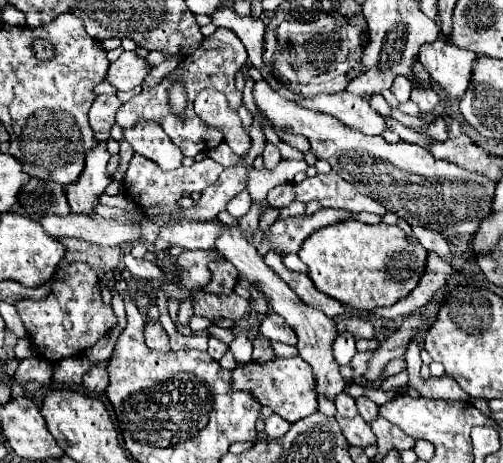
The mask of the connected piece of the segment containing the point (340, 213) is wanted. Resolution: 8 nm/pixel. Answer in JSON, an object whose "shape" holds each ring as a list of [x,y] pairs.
{"shape":[[[319,209],[313,215],[303,213],[295,217],[279,217],[267,229],[261,227],[257,227],[255,231],[243,229],[243,237],[251,241],[255,249],[259,249],[263,241],[267,241],[269,251],[279,253],[279,257],[285,257],[289,253],[297,253],[301,243],[315,229],[321,229],[323,225],[331,225],[337,221],[347,221],[347,219],[353,219],[353,215],[343,209]]]}

